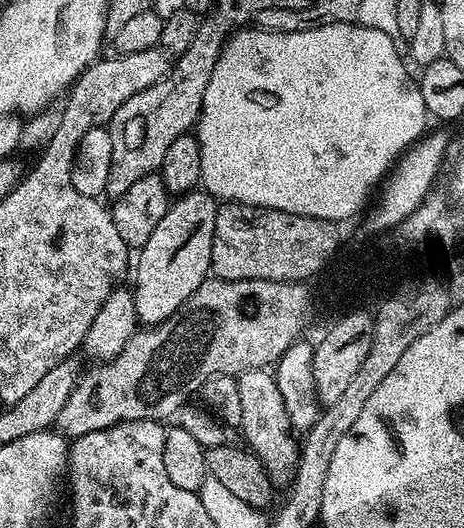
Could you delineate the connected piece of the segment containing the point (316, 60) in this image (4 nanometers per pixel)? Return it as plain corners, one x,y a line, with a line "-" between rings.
350,22
319,26
302,32
270,32
259,28
237,29
224,43
222,52
214,64
214,72
210,72
210,84
206,84
206,96
200,109
200,121
194,127
195,136
200,141
202,160
200,180
203,189
217,200
238,202
243,206
257,207
261,210
280,209
282,212
296,213
298,216
322,217
337,224
344,224
347,218
354,217
367,204
368,197
374,192
377,193
390,168
400,161
405,151
411,149
425,136
430,126
428,125
430,115
422,100
417,79
408,75
401,47
399,50
396,45
398,45
397,39
386,36
386,32
378,32
374,28

